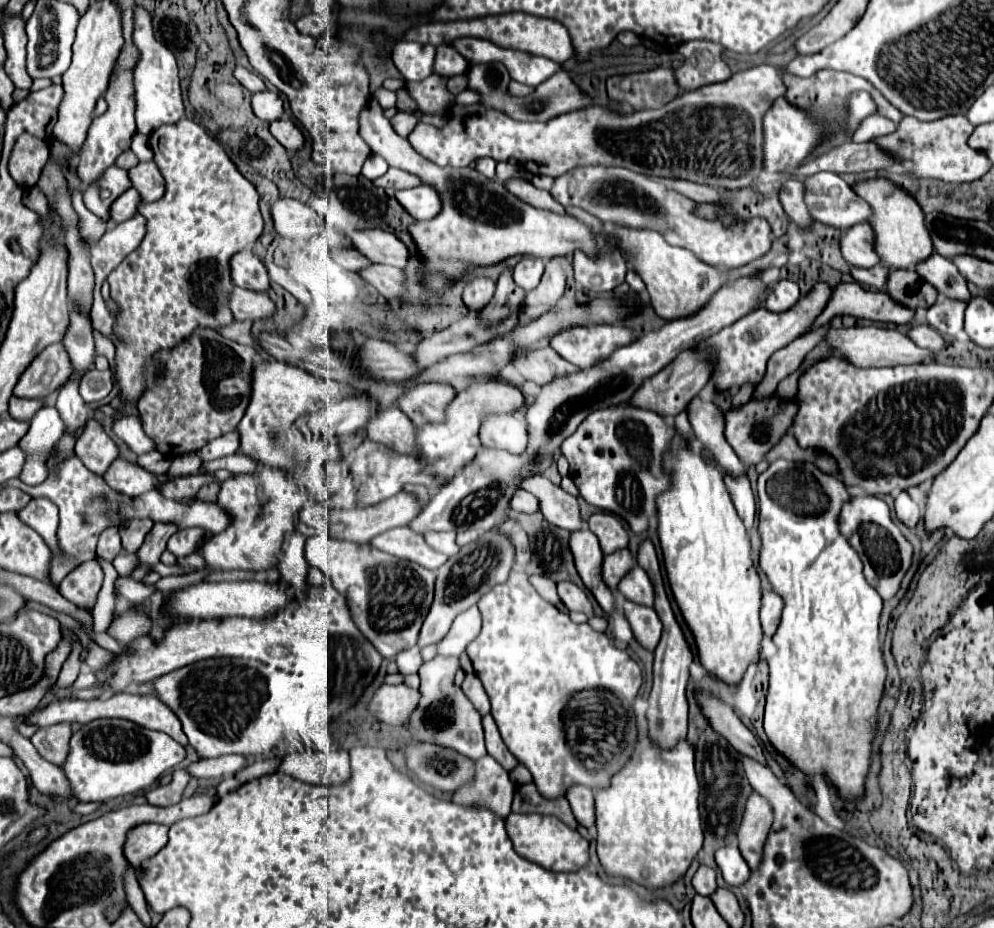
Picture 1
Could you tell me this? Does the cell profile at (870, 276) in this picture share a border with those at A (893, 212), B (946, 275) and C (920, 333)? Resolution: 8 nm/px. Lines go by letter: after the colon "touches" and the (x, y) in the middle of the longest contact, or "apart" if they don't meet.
A: touches (886, 264)
B: apart
C: apart

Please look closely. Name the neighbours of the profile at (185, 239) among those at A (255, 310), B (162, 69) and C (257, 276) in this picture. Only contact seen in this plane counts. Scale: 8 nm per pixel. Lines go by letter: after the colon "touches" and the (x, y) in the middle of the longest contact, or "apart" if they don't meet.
A: touches (229, 307)
B: touches (166, 124)
C: touches (230, 266)

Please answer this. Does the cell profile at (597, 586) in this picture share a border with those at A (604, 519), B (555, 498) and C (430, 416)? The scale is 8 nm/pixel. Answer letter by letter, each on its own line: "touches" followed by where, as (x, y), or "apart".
A: touches (597, 539)
B: touches (577, 529)
C: apart

